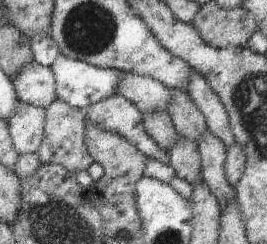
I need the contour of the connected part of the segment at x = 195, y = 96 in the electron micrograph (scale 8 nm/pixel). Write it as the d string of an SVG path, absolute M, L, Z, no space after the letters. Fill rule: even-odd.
M191 70L188 93L191 101L204 116L208 130L217 136L227 149L236 144L224 104L210 88L208 81L194 70Z

